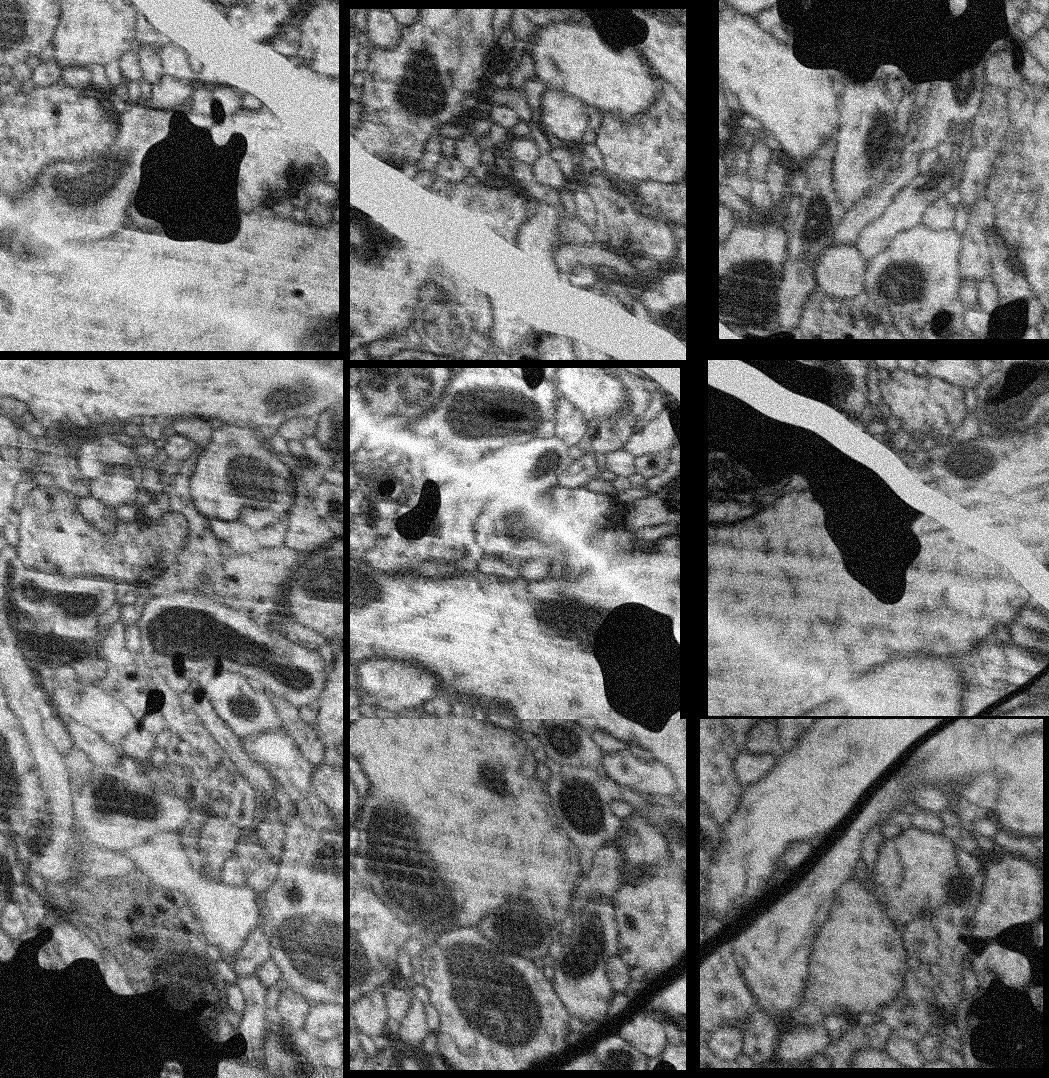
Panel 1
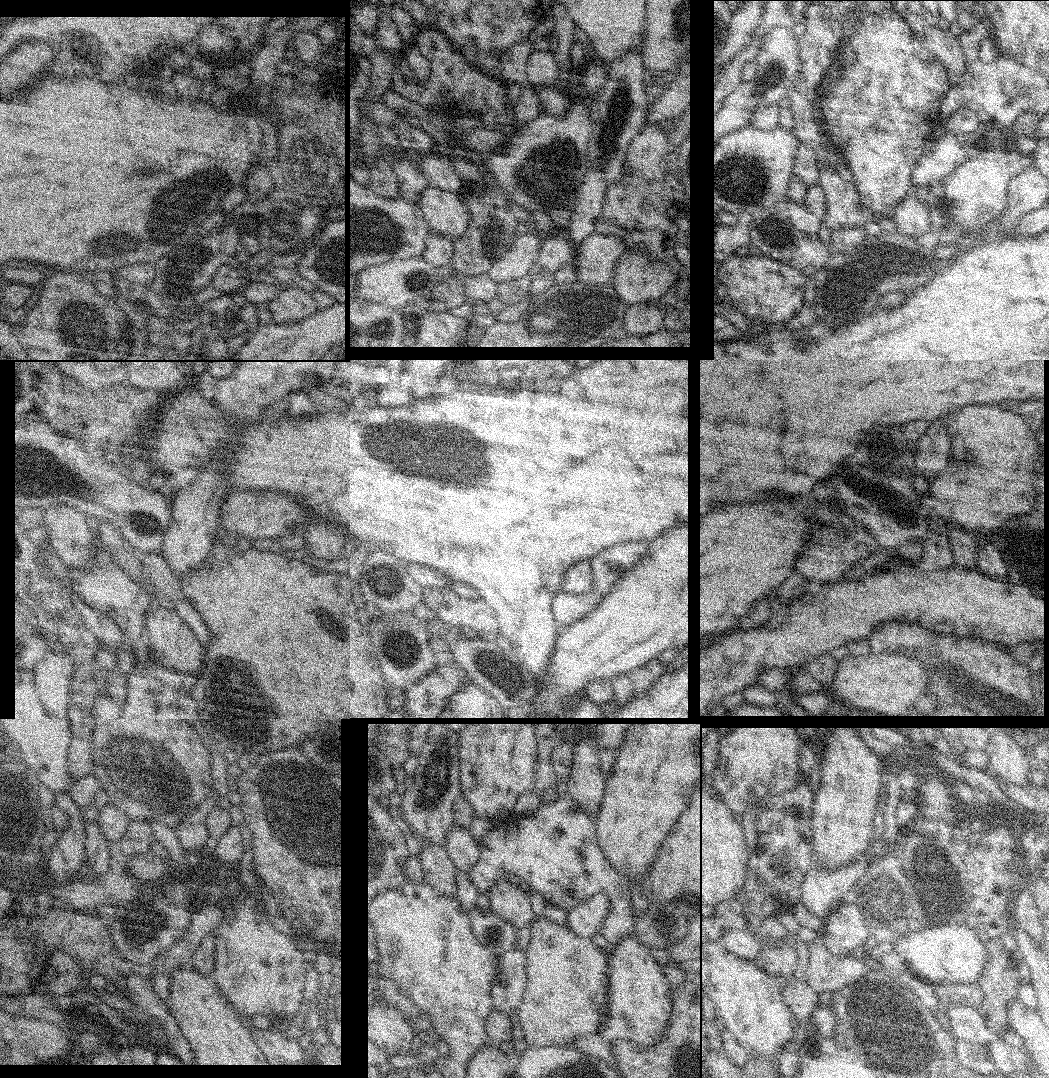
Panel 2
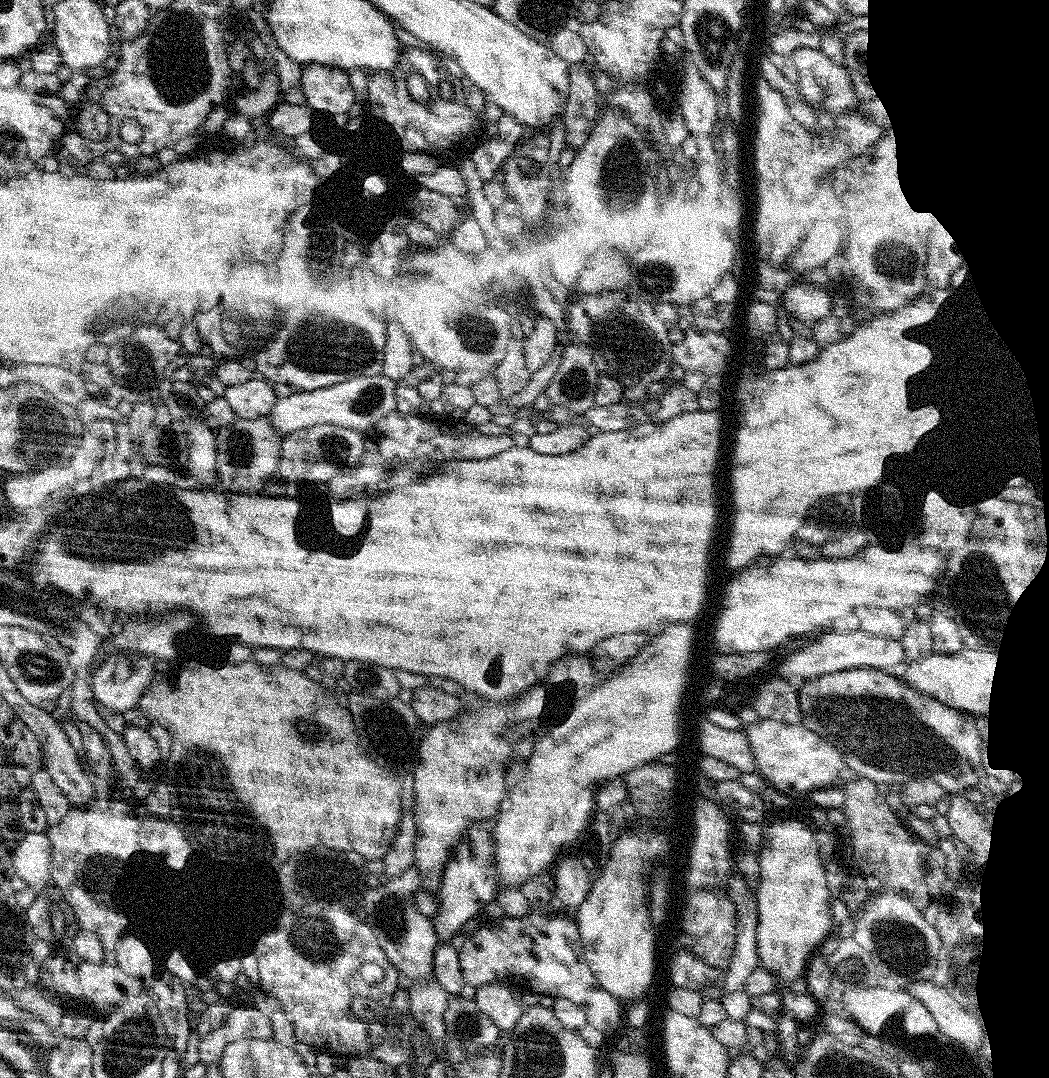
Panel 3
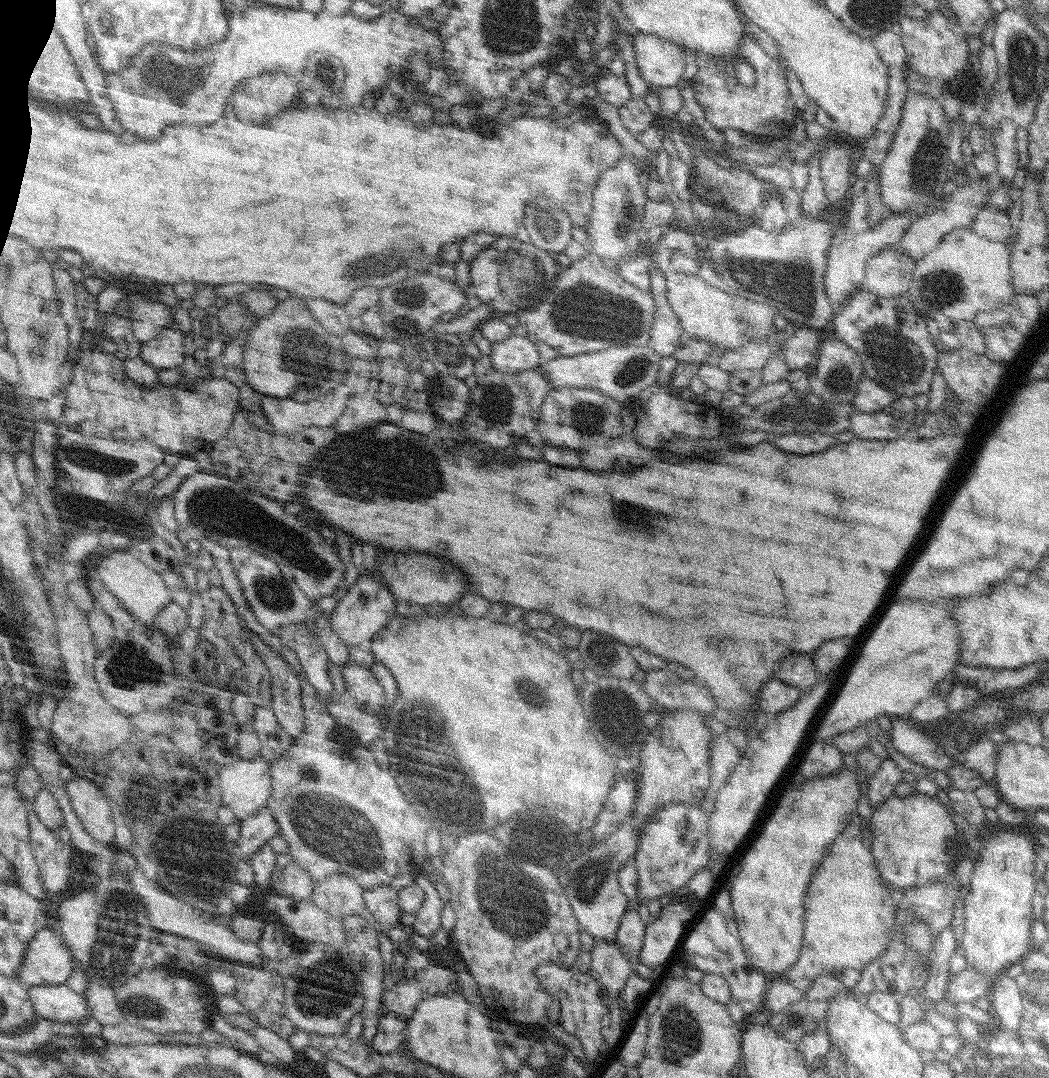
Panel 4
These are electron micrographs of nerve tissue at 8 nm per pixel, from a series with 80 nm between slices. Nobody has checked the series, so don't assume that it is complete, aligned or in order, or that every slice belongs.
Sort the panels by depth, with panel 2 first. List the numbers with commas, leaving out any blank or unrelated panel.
2, 1, 4, 3

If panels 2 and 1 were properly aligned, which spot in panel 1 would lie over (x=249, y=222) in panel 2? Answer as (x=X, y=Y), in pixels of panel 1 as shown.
(x=373, y=376)

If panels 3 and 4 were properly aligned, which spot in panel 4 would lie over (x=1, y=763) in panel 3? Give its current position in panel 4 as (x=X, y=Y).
(x=224, y=687)

